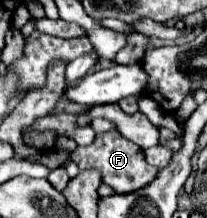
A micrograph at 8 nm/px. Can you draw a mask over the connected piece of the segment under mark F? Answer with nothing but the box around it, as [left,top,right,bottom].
[69,131,159,195]

